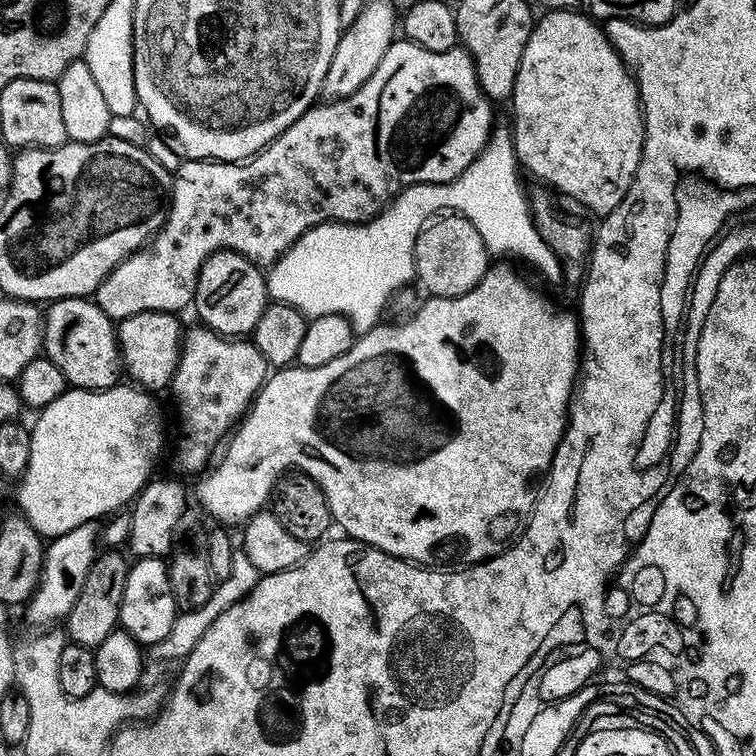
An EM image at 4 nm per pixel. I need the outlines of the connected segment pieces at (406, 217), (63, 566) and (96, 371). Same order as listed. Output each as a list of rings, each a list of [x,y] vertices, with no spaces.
[[[504,122],[493,127],[488,145],[474,158],[472,165],[457,180],[441,184],[411,184],[391,200],[379,214],[365,224],[337,224],[329,222],[319,224],[290,250],[286,250],[276,259],[276,263],[267,269],[268,294],[273,301],[289,304],[309,318],[317,316],[344,316],[352,326],[353,333],[363,334],[381,323],[384,310],[389,307],[397,291],[409,287],[416,275],[414,248],[415,240],[425,225],[437,214],[459,213],[474,224],[488,247],[489,253],[496,258],[517,256],[528,264],[533,264],[550,283],[564,280],[561,260],[546,246],[542,234],[538,234],[536,223],[532,221],[532,206],[529,193],[520,185],[521,173],[518,171],[516,147],[512,144],[512,125]]]
[[[93,522],[83,524],[61,536],[51,537],[44,550],[44,565],[40,571],[40,585],[32,599],[26,605],[28,620],[40,626],[52,626],[55,620],[63,621],[70,614],[78,594],[82,594],[82,585],[86,583],[86,574],[98,555],[98,541],[101,539],[101,525]]]
[[[67,296],[65,300],[54,300],[47,305],[43,313],[44,318],[44,343],[43,355],[62,370],[69,385],[73,388],[86,388],[89,390],[103,390],[114,388],[122,380],[122,361],[120,359],[120,341],[118,328],[114,321],[96,305],[95,299],[82,296]]]

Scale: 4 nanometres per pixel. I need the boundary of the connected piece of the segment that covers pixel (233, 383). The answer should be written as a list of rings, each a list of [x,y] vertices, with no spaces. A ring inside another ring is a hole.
[[[195,327],[189,332],[187,329],[183,337],[170,393],[176,403],[176,416],[180,419],[180,433],[176,436],[176,468],[180,472],[200,474],[209,467],[222,441],[240,423],[262,390],[270,375],[270,366],[251,339],[229,338],[211,328]]]

